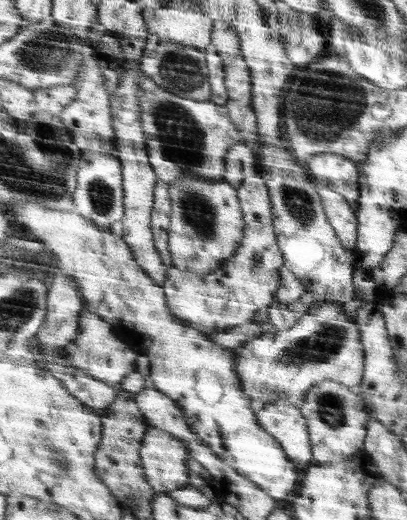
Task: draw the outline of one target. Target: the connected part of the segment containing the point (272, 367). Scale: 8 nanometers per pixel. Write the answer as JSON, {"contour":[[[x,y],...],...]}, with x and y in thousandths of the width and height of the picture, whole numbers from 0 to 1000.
{"contour":[[[781,579],[769,596],[742,610],[735,623],[710,637],[646,642],[622,656],[609,656],[585,669],[582,710],[595,725],[604,758],[619,767],[627,790],[641,790],[658,779],[671,779],[676,767],[708,767],[740,781],[757,763],[762,750],[803,731],[833,733],[857,744],[882,744],[897,725],[897,679],[889,658],[889,633],[877,619],[877,608],[848,604],[845,585],[823,579]]]}

